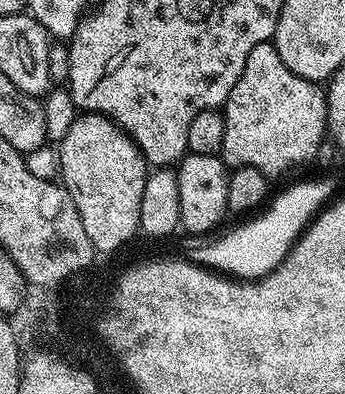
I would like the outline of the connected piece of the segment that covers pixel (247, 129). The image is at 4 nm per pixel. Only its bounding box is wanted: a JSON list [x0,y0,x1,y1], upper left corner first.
[220,41,328,176]

